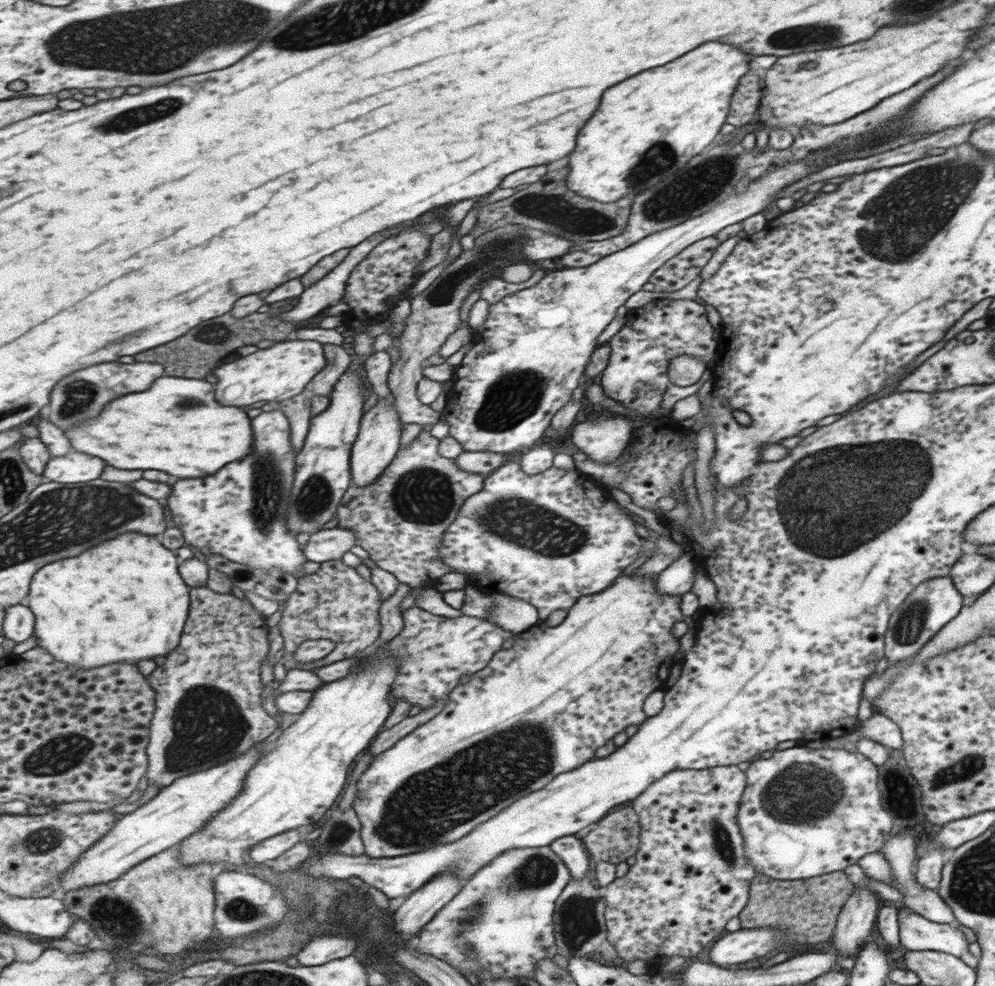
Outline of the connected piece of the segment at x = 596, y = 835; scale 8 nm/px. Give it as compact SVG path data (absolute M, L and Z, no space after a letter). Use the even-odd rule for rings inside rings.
M631 807L607 813L597 824L586 830L581 839L593 861L619 864L634 856L639 844L638 814Z

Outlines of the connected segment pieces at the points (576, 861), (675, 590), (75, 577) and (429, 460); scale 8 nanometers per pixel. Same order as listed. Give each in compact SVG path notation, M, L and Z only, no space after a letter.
M573 835L562 836L549 843L548 847L566 865L571 879L582 879L587 870L587 854L583 844L577 838L573 838Z
M683 553L683 556L669 563L669 566L655 575L655 587L658 592L681 596L690 591L695 576L692 563L694 553Z
M127 532L127 536L119 536L117 540L109 540L107 544L101 544L99 548L91 548L91 552L83 552L77 558L67 558L67 560L47 564L45 568L41 568L35 574L33 584L31 584L31 594L26 601L31 607L31 612L37 616L35 618L37 646L46 648L57 660L80 669L92 669L113 663L138 664L140 660L155 660L157 656L166 657L179 646L187 620L190 619L191 586L186 583L179 567L180 562L175 551L165 548L155 536L145 536L139 532Z
M419 431L417 437L402 449L399 449L397 458L393 460L382 472L382 476L370 487L359 488L353 483L350 490L346 493L346 496L342 499L342 505L338 509L336 519L338 520L337 526L344 528L345 530L352 530L357 535L357 546L361 547L367 554L368 558L371 559L377 567L390 572L399 583L408 584L410 588L416 586L422 586L425 588L425 582L427 580L437 580L439 576L450 572L450 568L441 559L442 556L439 554L439 548L443 546L443 539L446 528L449 524L453 523L457 518L458 512L461 510L462 505L466 502L467 498L473 495L477 495L482 488L485 486L483 477L479 474L472 472L465 472L455 464L454 459L448 459L438 452L438 441L434 436L430 435L429 431Z

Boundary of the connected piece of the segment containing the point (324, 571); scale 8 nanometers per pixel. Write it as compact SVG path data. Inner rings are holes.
M333 559L333 560L322 562L321 568L319 568L315 573L313 573L312 575L305 575L299 579L300 579L300 583L299 583L298 589L285 601L286 602L285 608L282 612L281 620L278 623L280 634L283 636L283 640L284 640L283 666L285 666L287 670L291 668L301 668L308 671L314 671L316 668L326 667L327 665L330 665L345 659L351 659L351 658L357 657L361 653L364 653L365 650L369 649L370 646L373 646L374 642L378 640L379 633L382 630L381 618L379 617L379 614L378 614L381 611L382 600L381 600L381 593L378 591L378 589L374 587L374 584L371 584L371 581L367 581L363 579L359 575L359 572L355 570L355 567L347 566L341 561L341 559ZM323 638L332 640L337 644L336 649L331 654L328 654L325 658L322 658L321 660L316 660L313 662L308 662L303 664L301 664L296 659L296 652L298 652L299 647L305 644L306 641L323 639Z

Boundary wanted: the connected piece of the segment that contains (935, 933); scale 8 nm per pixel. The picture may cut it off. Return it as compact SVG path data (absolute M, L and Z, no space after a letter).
M901 908L897 910L898 944L905 950L936 950L959 958L963 964L974 969L978 959L967 951L963 933L952 925L937 923L919 914Z

